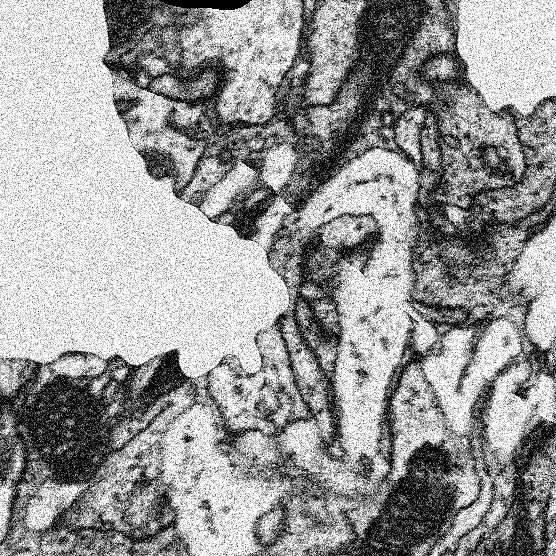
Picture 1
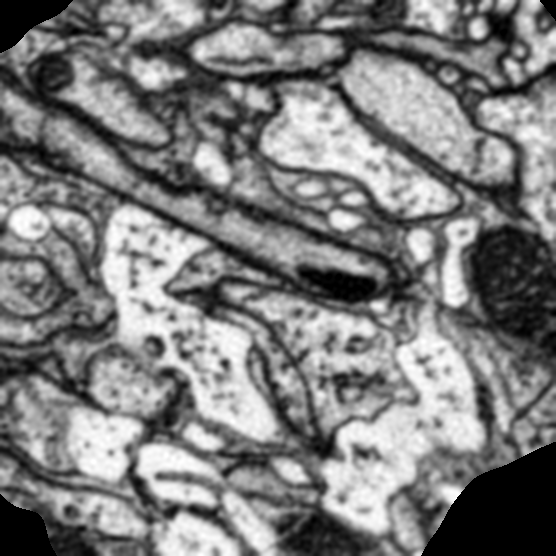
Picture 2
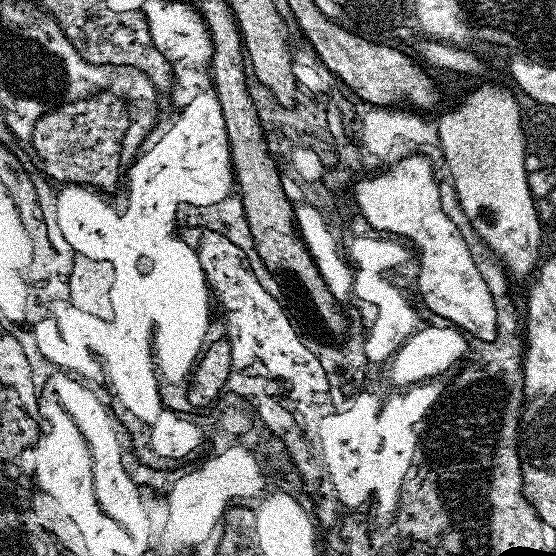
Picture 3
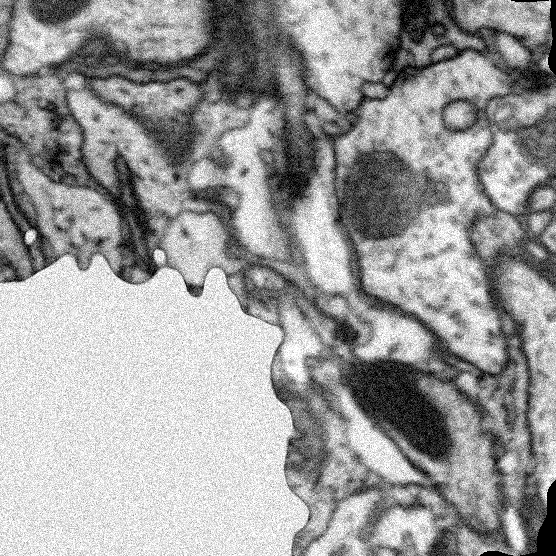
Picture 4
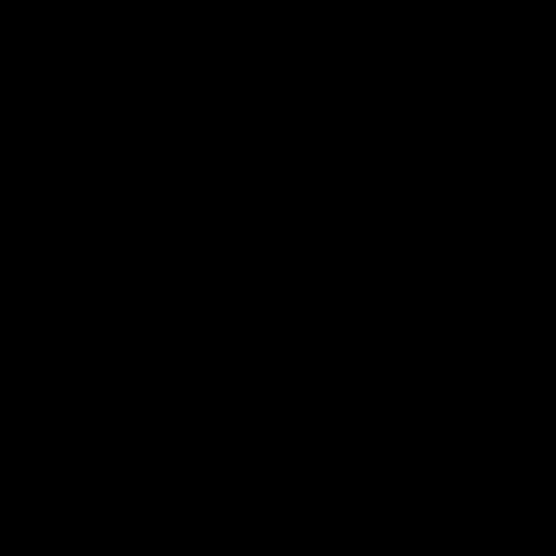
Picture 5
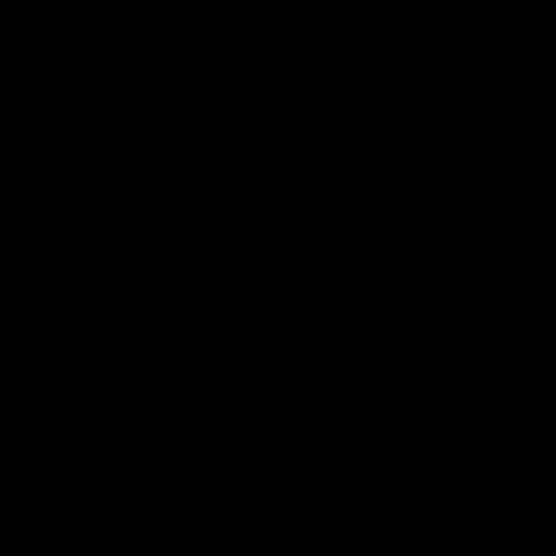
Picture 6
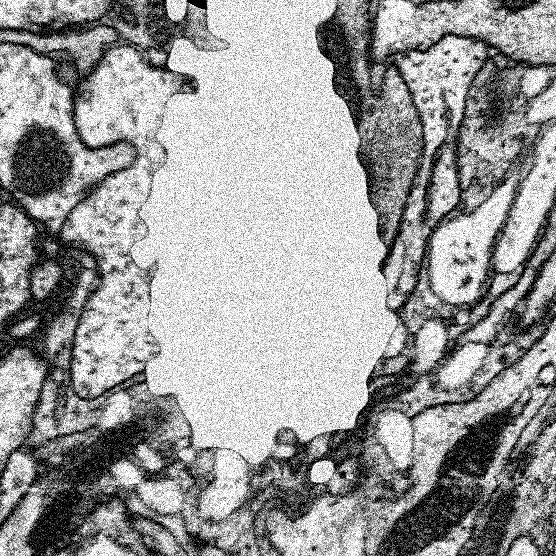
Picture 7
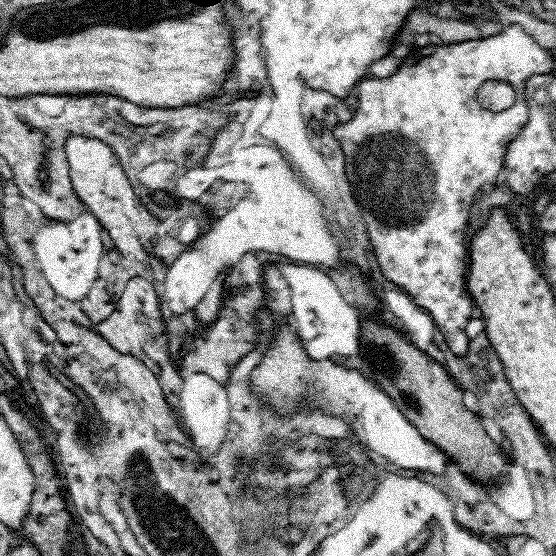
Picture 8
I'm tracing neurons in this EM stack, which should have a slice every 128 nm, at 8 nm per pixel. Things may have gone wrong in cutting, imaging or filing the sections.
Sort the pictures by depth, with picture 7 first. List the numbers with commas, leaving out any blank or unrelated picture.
7, 4, 8, 1, 2, 3

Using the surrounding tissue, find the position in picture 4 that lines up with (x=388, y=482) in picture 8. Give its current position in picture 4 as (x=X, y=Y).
(x=373, y=497)

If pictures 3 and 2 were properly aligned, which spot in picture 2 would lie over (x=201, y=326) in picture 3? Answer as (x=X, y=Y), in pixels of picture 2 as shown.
(x=237, y=357)

